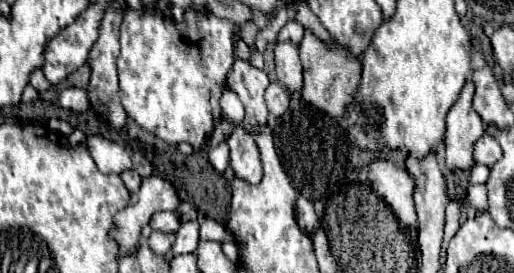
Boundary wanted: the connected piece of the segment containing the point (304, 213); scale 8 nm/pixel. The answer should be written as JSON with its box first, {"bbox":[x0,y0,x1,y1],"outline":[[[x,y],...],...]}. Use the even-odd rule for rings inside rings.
{"bbox":[295,196,320,234],"outline":[[[300,196],[300,198],[296,200],[295,214],[298,226],[300,226],[304,232],[308,232],[308,234],[310,234],[312,228],[320,222],[320,216],[316,214],[314,204],[312,204],[308,198],[304,198],[304,196]]]}

